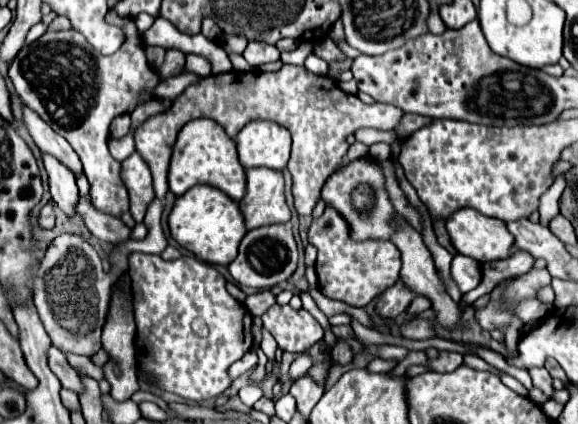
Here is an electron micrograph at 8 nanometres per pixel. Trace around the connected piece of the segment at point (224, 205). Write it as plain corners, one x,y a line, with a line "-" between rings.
195,185
177,197
169,213
169,231
181,247
195,253
201,261
213,265
229,265
233,257
237,257
237,247
247,233
247,227
237,203
231,197
209,185

